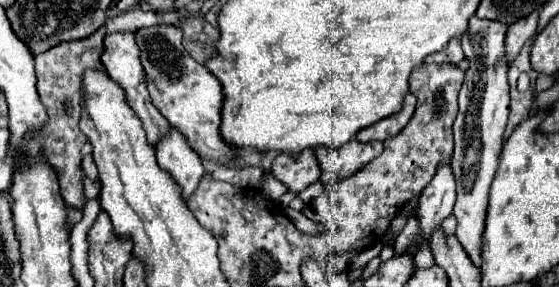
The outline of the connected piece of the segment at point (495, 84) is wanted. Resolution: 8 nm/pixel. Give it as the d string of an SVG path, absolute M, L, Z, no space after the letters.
M469 19L469 29L461 37L465 59L469 67L465 69L465 81L459 91L459 113L453 125L455 131L455 153L451 159L451 169L457 181L457 203L453 215L457 219L457 239L471 255L477 265L477 247L481 247L481 235L485 231L485 207L489 187L497 169L497 159L503 147L503 131L509 115L509 61L505 53L505 33L507 23Z

